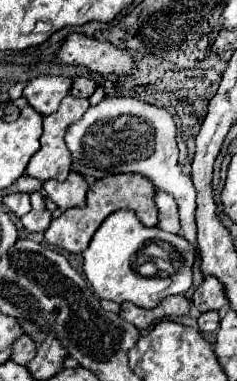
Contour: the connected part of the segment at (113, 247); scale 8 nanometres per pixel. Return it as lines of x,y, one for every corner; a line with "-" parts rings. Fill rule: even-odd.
129,209
115,211
101,223
101,227
95,231
89,247
83,251
83,259
85,259
83,273
85,273
87,281
93,285
95,293
101,299
109,299
109,301
115,301
115,303
131,301
131,303
135,303
139,307
145,307
145,309
153,309
155,305
159,305
169,295
187,293
187,289
191,287
191,281
193,281
191,279
191,269
193,269
193,263
195,263
195,255
193,255
191,245
181,235
161,231
159,227
141,225
141,221
-
147,241
167,241
175,249
183,249
181,269
177,269
169,277
141,277
133,269
133,263
135,263
137,251
143,249

